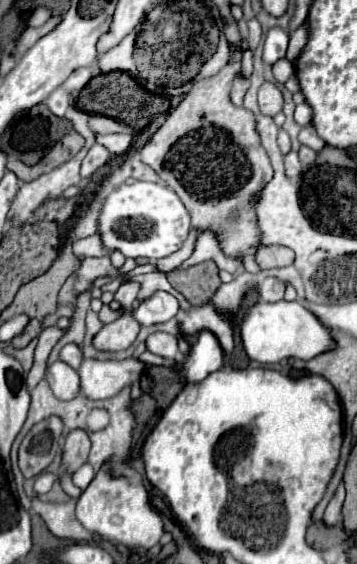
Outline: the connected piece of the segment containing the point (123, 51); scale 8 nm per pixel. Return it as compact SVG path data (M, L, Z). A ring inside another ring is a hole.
M135 32L127 34L117 46L107 50L103 56L99 56L99 68L101 72L113 72L113 70L123 70L129 74L135 74L135 64L133 64L133 46L135 46Z

